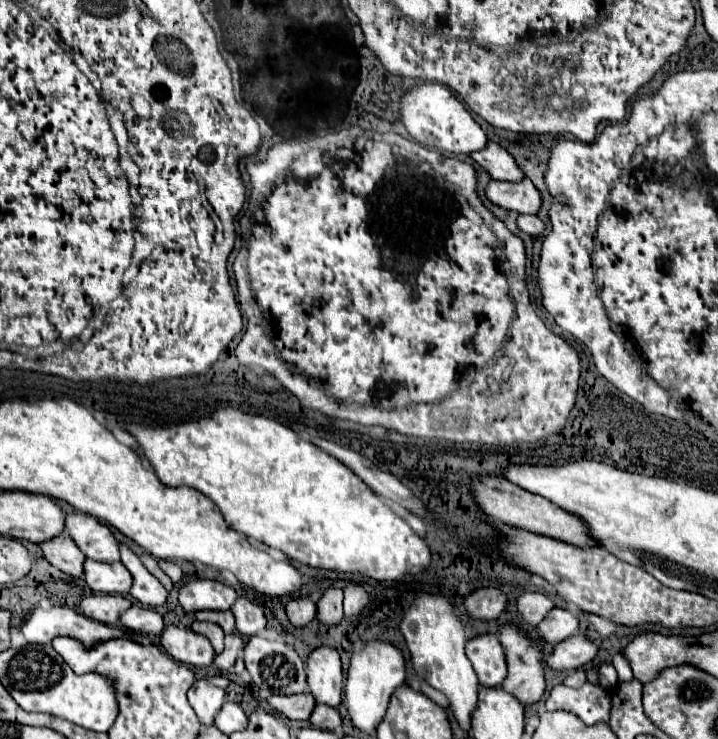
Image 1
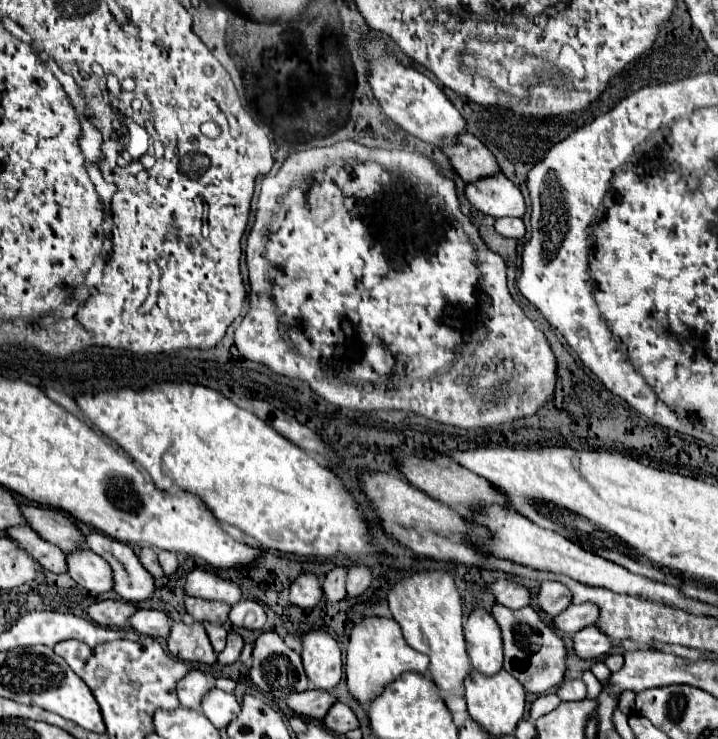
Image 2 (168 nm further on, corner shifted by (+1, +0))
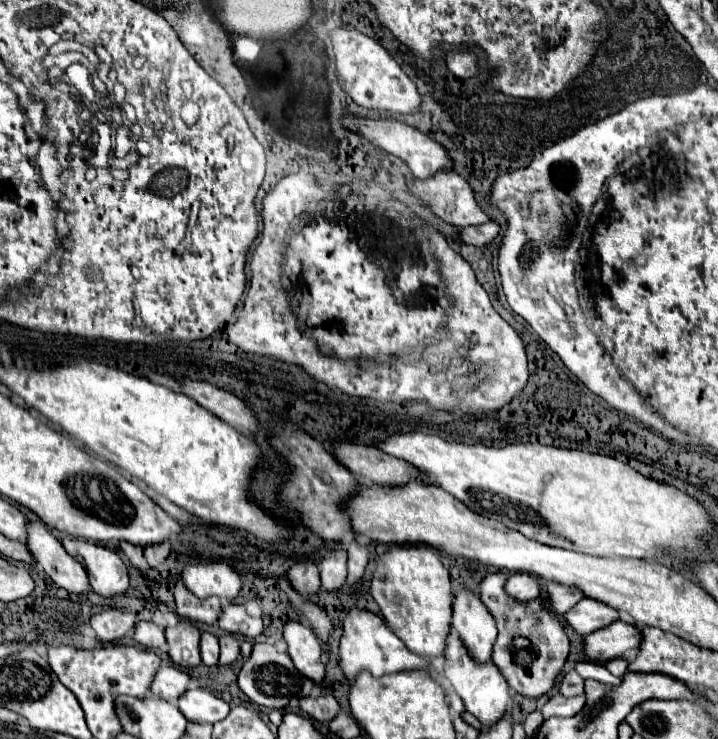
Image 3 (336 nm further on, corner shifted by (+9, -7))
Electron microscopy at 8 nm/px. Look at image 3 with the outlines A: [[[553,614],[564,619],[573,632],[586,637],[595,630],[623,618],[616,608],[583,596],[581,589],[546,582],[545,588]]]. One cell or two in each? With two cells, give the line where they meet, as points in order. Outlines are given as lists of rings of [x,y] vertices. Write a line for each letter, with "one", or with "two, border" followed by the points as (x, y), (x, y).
A: two, border (584, 598), (580, 599), (562, 617)

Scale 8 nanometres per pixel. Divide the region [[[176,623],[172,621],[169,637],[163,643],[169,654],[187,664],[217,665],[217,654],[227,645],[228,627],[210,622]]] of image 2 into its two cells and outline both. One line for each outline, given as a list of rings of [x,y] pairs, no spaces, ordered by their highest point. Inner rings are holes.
[[[172,621],[169,637],[163,642],[167,652],[189,665],[216,666],[217,654],[201,622],[190,621],[189,624]]]
[[[206,621],[201,622],[201,625],[206,630],[214,652],[216,652],[216,654],[221,653],[227,645],[228,627],[210,624],[210,622]]]

